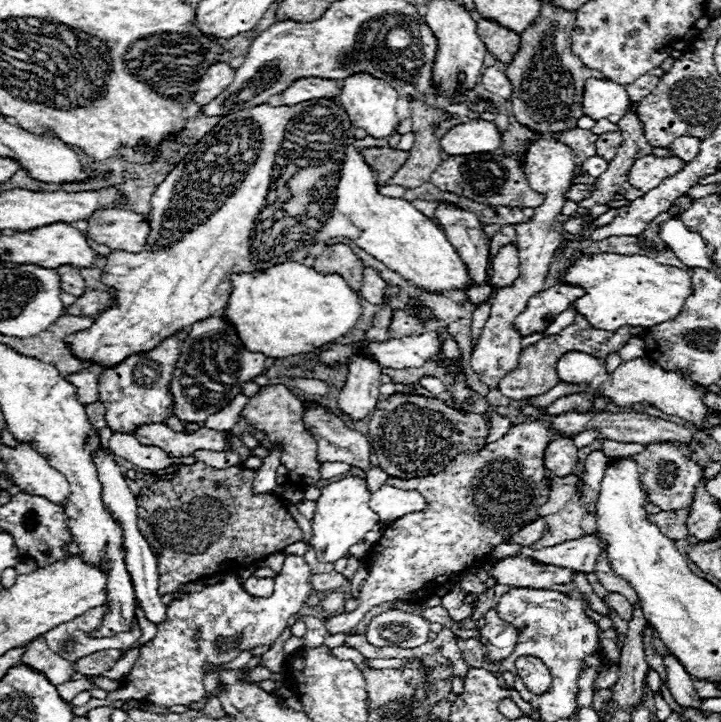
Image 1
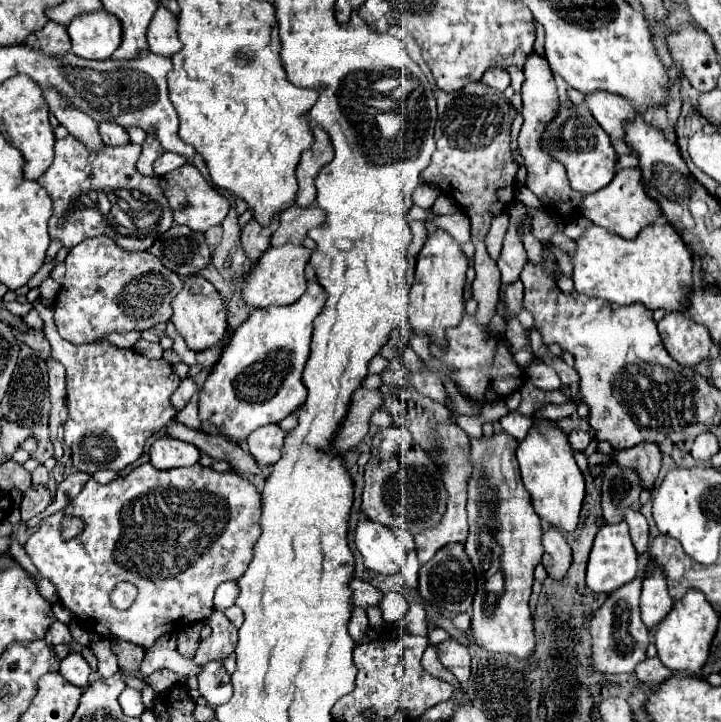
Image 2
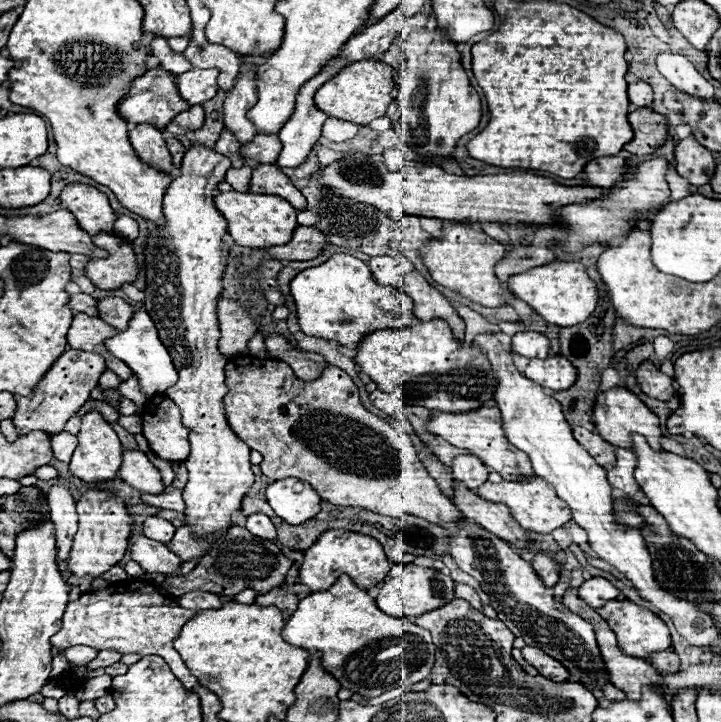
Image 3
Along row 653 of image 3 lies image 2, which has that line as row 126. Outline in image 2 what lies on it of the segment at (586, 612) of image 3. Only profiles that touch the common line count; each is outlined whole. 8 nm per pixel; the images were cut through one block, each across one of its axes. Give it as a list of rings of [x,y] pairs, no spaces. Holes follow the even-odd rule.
[[[592,92],[584,96],[584,104],[596,118],[596,122],[608,132],[612,146],[618,154],[630,154],[632,150],[624,142],[624,122],[636,116],[636,110],[628,100],[612,92]]]

